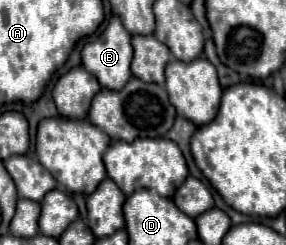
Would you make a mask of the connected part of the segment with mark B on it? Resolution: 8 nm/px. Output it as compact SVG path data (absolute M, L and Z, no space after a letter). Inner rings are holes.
M112 16L108 28L101 36L88 42L82 50L82 66L98 76L102 88L122 88L130 80L132 70L132 44L130 34L122 28L122 20Z

